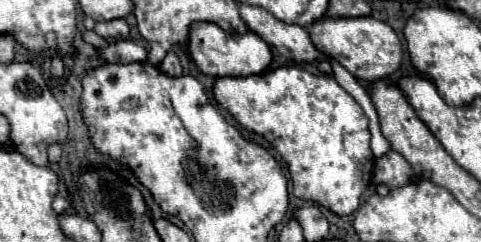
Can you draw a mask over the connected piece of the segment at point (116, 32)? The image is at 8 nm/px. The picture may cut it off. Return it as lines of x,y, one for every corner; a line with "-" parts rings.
113,19
113,21
101,21
101,23
95,23
95,29
93,29
97,35
105,37
105,39
111,39
111,41
123,41
129,37
129,25
125,19

